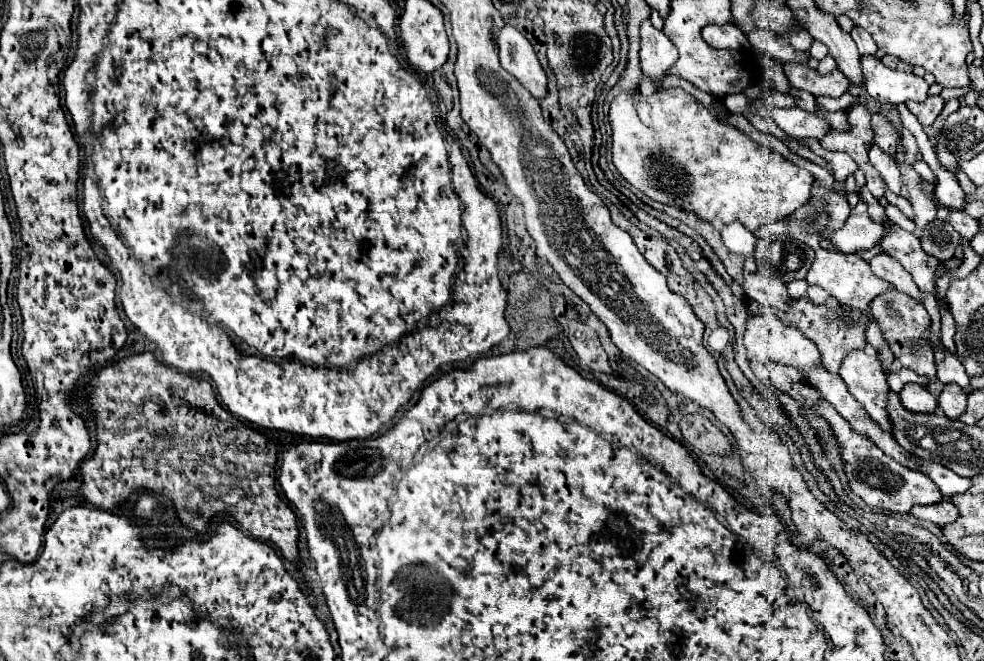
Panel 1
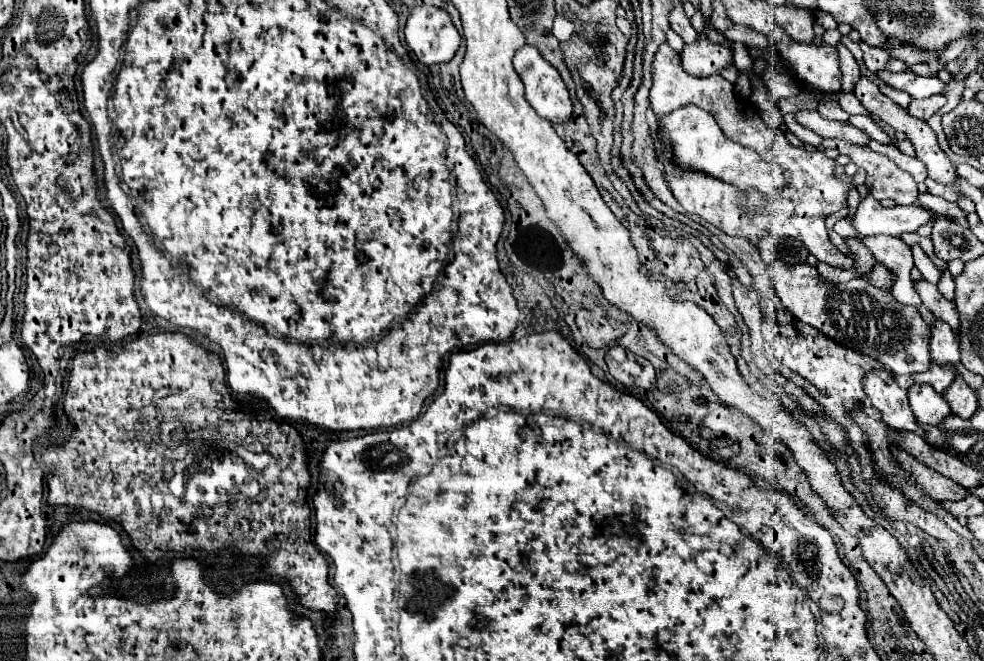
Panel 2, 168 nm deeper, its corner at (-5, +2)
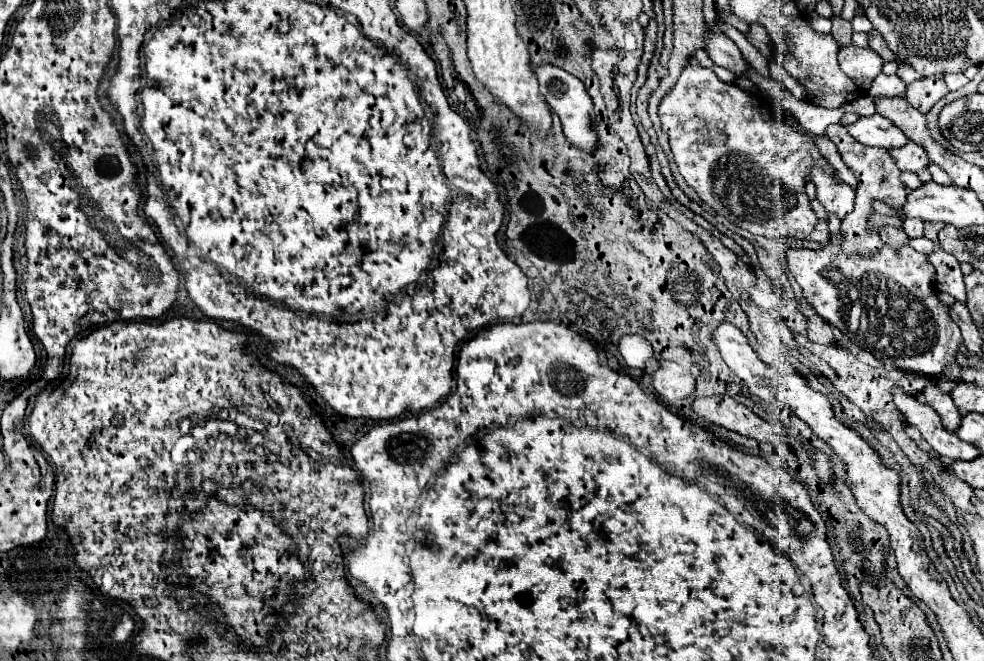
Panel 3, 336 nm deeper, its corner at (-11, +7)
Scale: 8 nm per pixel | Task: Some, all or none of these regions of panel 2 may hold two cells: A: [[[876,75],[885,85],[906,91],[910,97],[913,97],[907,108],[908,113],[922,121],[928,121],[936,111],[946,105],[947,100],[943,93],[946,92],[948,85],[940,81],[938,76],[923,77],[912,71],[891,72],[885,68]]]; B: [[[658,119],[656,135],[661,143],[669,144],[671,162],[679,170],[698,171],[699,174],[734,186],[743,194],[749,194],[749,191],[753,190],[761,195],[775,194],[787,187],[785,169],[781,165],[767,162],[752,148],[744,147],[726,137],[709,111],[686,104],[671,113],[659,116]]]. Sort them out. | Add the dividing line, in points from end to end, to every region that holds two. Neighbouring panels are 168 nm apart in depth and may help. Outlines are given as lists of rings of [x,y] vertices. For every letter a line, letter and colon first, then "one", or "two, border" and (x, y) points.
A: two, border (942, 94), (933, 94), (921, 99), (913, 98)
B: one

